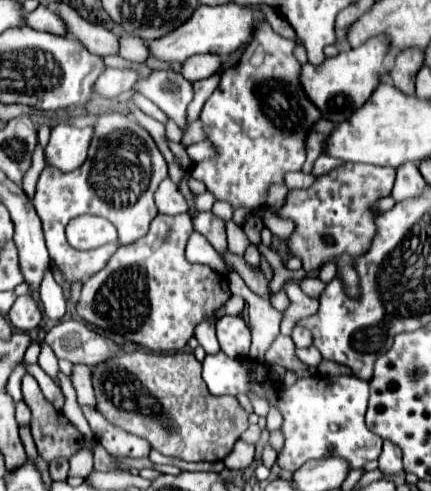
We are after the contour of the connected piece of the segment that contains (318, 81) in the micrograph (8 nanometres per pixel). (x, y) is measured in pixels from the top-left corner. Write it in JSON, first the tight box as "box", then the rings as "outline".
{"box":[300,36,390,124],"outline":[[[376,36],[354,50],[342,50],[338,56],[326,58],[320,66],[304,64],[300,72],[300,84],[304,86],[308,98],[312,98],[314,106],[322,112],[322,116],[326,116],[330,122],[340,124],[348,120],[352,112],[372,96],[372,92],[380,84],[380,76],[388,72],[384,68],[384,56],[390,52],[388,48],[388,40]]]}

